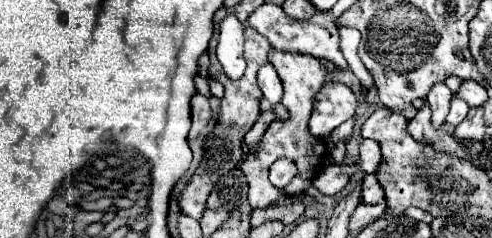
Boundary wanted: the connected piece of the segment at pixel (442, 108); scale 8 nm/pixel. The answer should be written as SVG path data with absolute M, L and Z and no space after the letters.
M444 83L434 85L434 89L430 89L430 93L426 95L426 101L432 109L432 125L434 127L440 127L446 121L446 115L450 109L450 99L452 99L452 91Z

